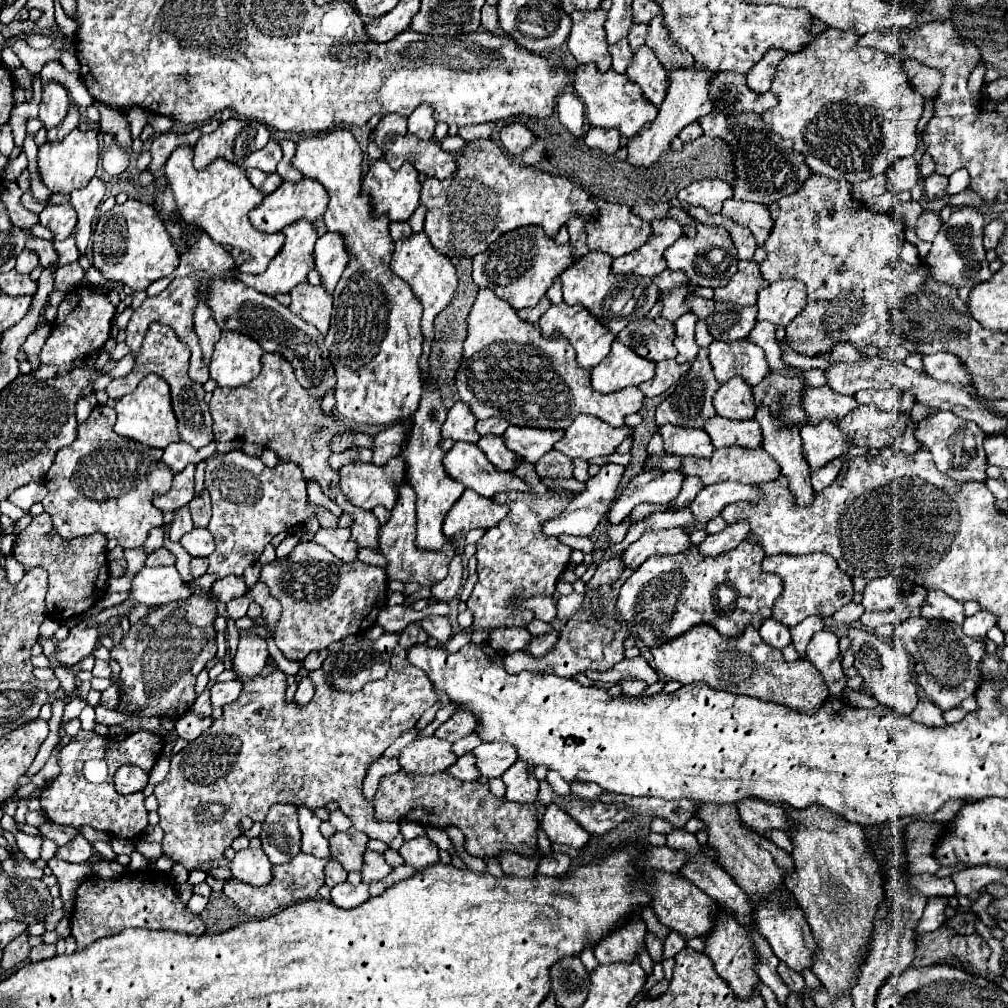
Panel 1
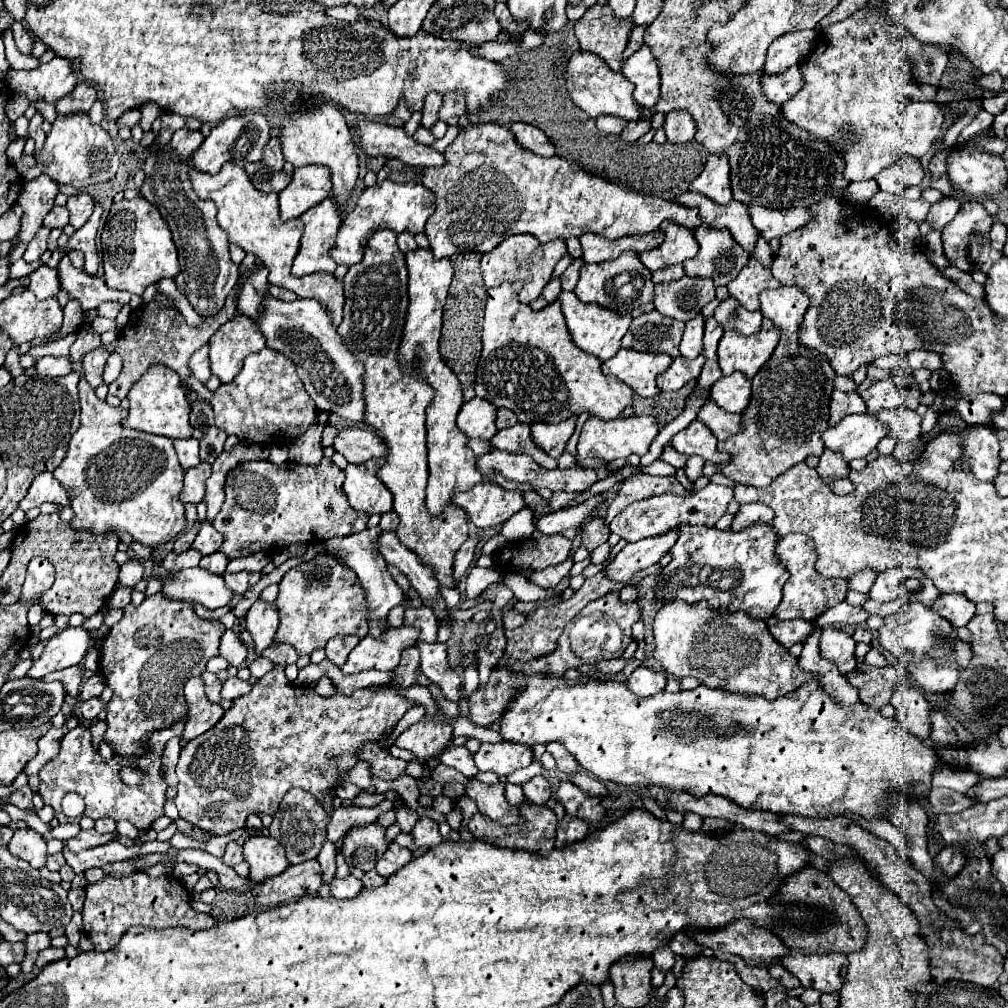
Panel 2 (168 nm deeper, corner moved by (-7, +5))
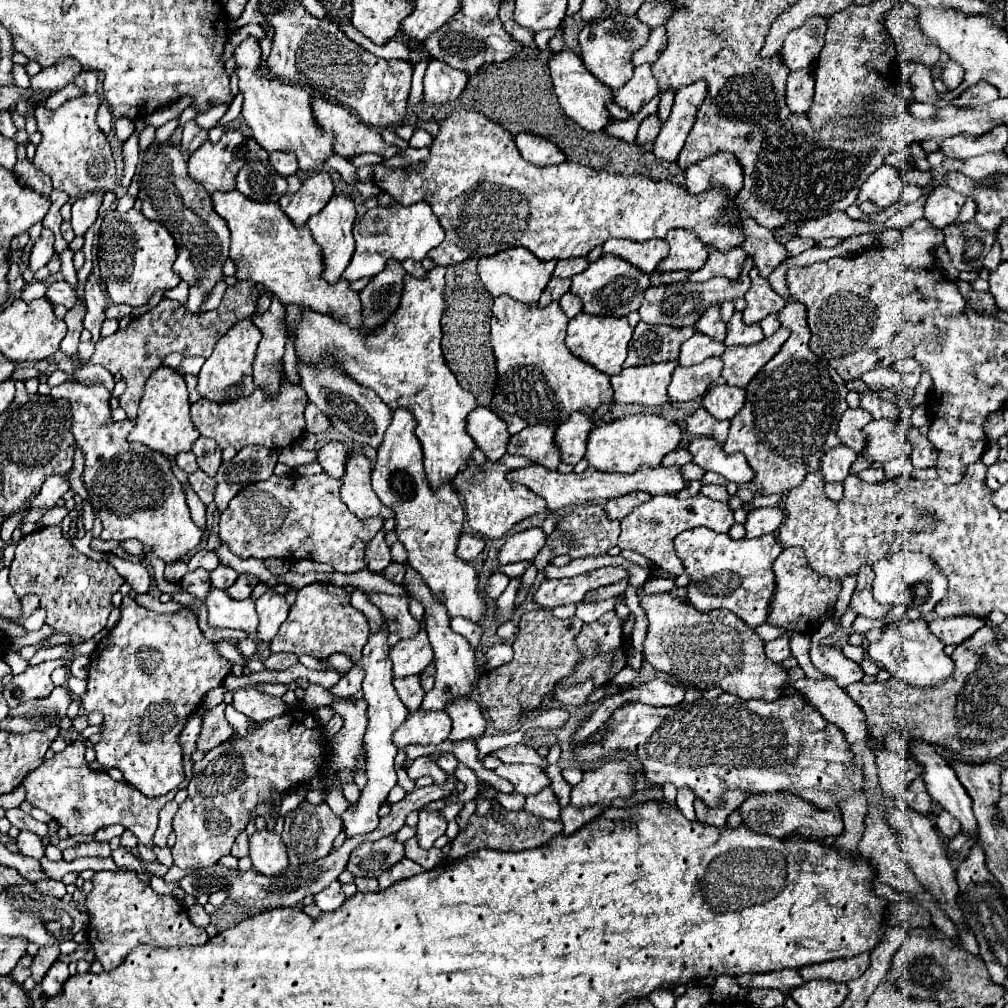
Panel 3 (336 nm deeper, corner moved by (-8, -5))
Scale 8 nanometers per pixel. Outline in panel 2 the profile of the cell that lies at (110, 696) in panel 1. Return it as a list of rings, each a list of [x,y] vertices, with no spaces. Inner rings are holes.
[[[92,697],[92,699],[88,699],[88,701],[84,701],[84,703],[80,705],[80,715],[82,715],[84,721],[92,721],[102,709],[104,709],[102,701],[100,701],[98,697]]]

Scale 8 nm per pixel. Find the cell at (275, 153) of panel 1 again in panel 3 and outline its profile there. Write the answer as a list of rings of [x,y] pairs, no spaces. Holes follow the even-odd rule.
[[[271,153],[269,155],[269,161],[271,161],[271,165],[273,165],[273,169],[279,173],[279,175],[283,175],[283,177],[287,177],[287,175],[293,175],[293,173],[297,173],[297,159],[295,159],[295,155],[291,155],[291,153]]]

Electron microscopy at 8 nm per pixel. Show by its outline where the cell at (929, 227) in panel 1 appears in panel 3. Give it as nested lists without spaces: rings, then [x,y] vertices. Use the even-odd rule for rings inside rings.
[[[937,185],[925,203],[925,219],[935,229],[943,229],[959,217],[965,201],[967,197],[963,197],[961,193],[955,193],[947,185]]]

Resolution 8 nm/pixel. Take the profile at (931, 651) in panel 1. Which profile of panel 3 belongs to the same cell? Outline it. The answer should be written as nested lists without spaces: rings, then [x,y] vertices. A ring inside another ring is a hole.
[[[903,619],[905,623],[901,625],[901,621],[895,621],[891,625],[887,625],[883,629],[883,635],[879,641],[869,643],[867,655],[873,659],[873,663],[881,669],[887,669],[893,677],[905,681],[911,687],[921,687],[921,689],[933,689],[945,683],[945,679],[951,677],[955,665],[951,661],[951,657],[945,655],[945,645],[939,643],[939,639],[935,639],[935,635],[931,635],[927,631],[927,621],[923,619]]]

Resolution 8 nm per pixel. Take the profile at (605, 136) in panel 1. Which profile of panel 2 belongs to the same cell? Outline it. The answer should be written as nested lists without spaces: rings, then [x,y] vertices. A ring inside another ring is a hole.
[[[642,119],[642,121],[630,121],[628,125],[626,125],[626,129],[622,131],[622,139],[624,141],[630,141],[630,143],[634,143],[634,141],[638,141],[644,133],[648,133],[650,131],[650,123],[646,121],[646,119]]]

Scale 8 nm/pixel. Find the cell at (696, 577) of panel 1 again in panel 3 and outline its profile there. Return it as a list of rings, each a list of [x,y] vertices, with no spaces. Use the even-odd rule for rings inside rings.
[[[707,527],[683,531],[675,537],[675,553],[683,561],[685,573],[691,577],[687,589],[687,603],[697,611],[727,609],[741,617],[747,625],[757,627],[767,621],[775,595],[773,561],[783,551],[773,533],[757,539],[731,539],[725,533],[715,533]]]

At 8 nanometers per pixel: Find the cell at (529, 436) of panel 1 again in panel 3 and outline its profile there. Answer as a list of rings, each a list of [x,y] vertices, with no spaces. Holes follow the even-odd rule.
[[[575,413],[561,427],[557,427],[555,445],[561,453],[563,463],[575,465],[583,459],[589,431],[591,431],[591,417],[585,413]]]

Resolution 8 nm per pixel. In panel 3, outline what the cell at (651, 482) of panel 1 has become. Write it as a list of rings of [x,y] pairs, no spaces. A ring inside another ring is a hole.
[[[633,493],[633,495],[623,495],[619,499],[611,499],[605,505],[605,513],[609,519],[623,519],[625,515],[629,515],[629,511],[633,511],[639,503],[649,501],[653,495],[649,493]]]

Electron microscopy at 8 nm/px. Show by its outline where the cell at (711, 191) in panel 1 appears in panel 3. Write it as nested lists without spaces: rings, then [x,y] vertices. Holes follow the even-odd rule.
[[[727,153],[711,155],[707,161],[703,159],[701,163],[691,165],[685,171],[685,179],[691,195],[699,195],[699,191],[709,189],[727,189],[727,197],[733,199],[743,187],[743,171],[737,159]]]

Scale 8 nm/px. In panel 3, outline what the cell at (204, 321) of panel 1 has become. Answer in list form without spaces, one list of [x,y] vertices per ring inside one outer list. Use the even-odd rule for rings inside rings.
[[[153,143],[145,153],[141,153],[139,199],[143,201],[143,215],[147,219],[157,219],[175,237],[179,255],[173,267],[183,281],[193,283],[189,287],[185,309],[195,315],[201,313],[201,305],[211,295],[213,287],[225,279],[223,265],[229,259],[231,241],[225,219],[213,211],[209,193],[199,181],[189,177],[185,157],[171,143]]]

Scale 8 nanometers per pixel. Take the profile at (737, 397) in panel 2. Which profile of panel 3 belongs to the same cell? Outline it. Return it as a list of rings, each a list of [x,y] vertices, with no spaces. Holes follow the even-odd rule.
[[[717,385],[703,397],[703,407],[715,419],[733,419],[743,409],[745,389],[731,385]]]

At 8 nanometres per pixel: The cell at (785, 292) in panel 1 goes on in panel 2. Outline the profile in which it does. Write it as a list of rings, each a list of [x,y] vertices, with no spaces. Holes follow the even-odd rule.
[[[782,285],[776,291],[764,291],[760,301],[762,315],[782,329],[780,341],[772,357],[752,377],[752,397],[742,413],[742,431],[718,443],[720,451],[732,455],[732,461],[722,465],[720,471],[750,487],[766,487],[796,463],[806,461],[806,457],[824,453],[822,433],[828,429],[828,405],[836,377],[824,353],[804,349],[798,343],[802,317],[810,303],[808,295],[798,287]]]

